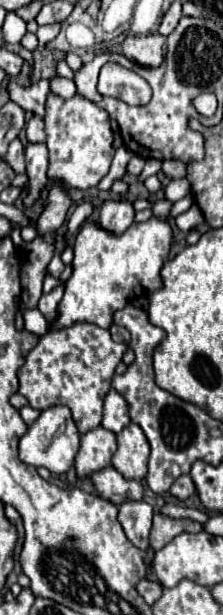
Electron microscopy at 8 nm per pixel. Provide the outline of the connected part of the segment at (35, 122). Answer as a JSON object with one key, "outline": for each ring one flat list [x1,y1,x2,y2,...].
{"outline":[[33,116,25,126,25,134,27,134,27,142,45,142,43,120,39,116]]}

